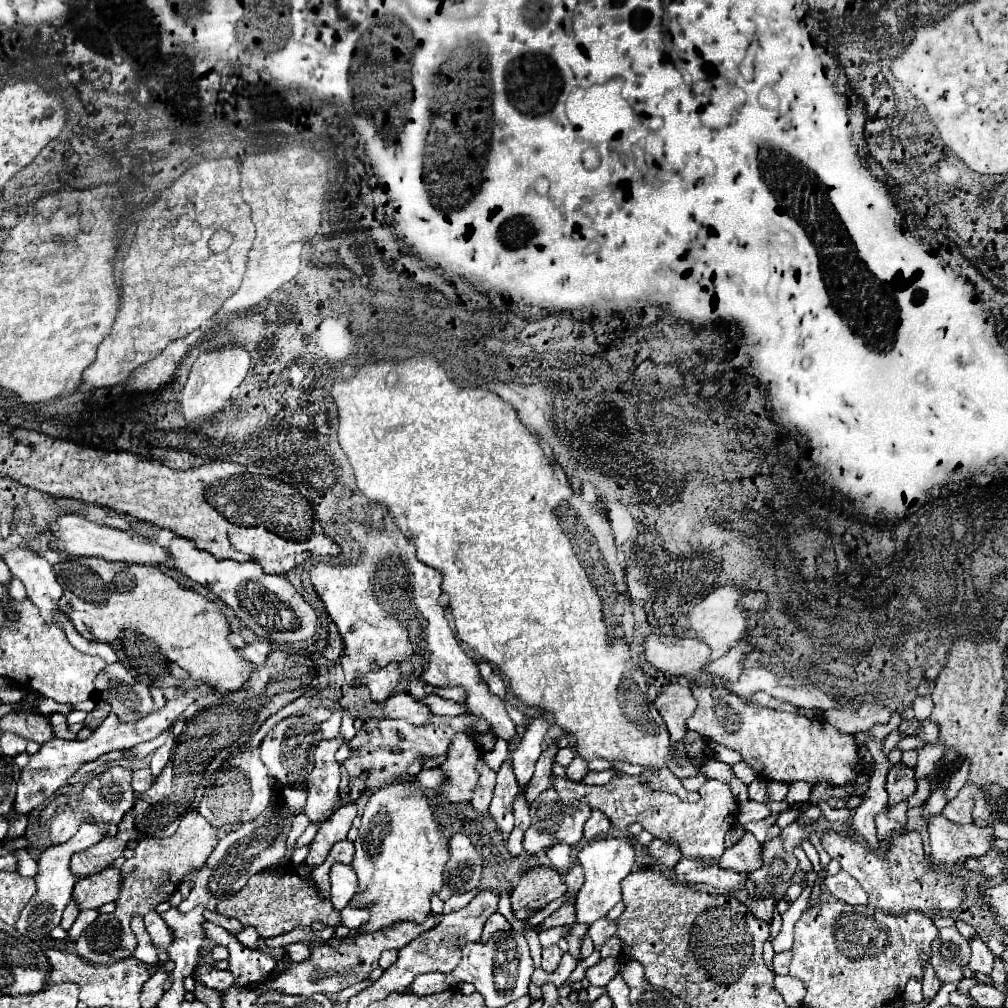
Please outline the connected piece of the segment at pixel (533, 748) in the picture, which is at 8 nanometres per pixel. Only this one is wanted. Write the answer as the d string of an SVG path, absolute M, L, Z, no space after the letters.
M534 718L530 722L530 728L524 732L518 748L512 754L512 770L518 780L518 788L524 788L530 782L530 776L534 772L534 764L538 756L542 754L542 740L548 730L548 722L544 718Z

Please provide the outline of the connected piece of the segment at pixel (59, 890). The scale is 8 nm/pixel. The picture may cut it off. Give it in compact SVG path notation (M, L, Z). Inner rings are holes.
M82 824L82 828L76 832L76 836L72 836L68 842L48 846L46 850L40 852L38 872L34 876L38 890L32 896L32 900L26 904L26 908L22 910L22 914L20 914L18 922L16 922L18 932L28 936L30 940L38 940L38 938L48 936L50 930L60 924L62 912L68 906L68 902L72 900L72 888L76 884L76 878L70 872L70 858L72 858L72 854L82 852L82 850L98 844L100 840L102 840L102 836L98 836L98 828L94 828L94 824Z

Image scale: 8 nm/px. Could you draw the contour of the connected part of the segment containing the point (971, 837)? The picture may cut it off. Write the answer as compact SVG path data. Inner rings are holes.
M942 814L928 820L928 834L930 860L938 868L962 864L966 858L982 858L994 844L990 826L956 826L950 824Z

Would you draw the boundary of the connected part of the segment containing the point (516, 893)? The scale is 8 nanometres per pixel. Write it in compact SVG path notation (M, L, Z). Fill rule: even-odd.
M540 866L530 872L526 872L518 886L510 892L510 902L512 902L512 912L520 908L528 908L532 912L542 910L548 902L560 898L564 894L564 884L562 878L556 870Z

